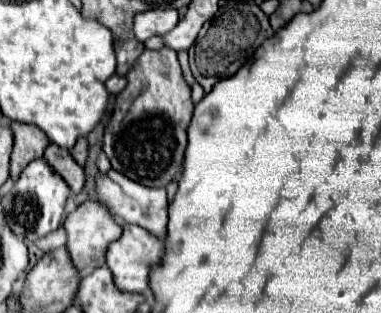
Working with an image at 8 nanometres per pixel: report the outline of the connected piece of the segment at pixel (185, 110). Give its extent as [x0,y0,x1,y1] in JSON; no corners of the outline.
[103,48,193,188]

